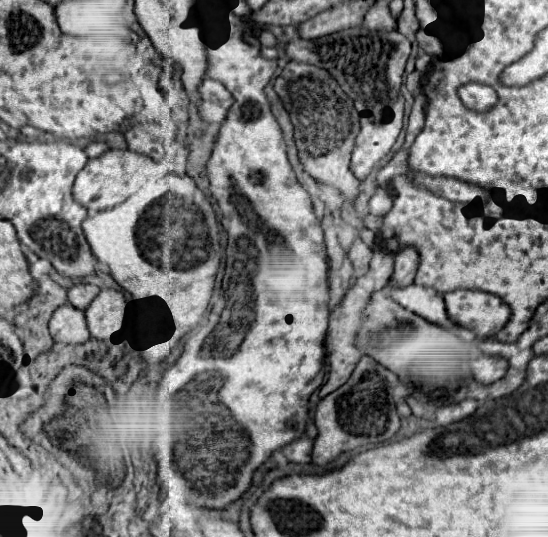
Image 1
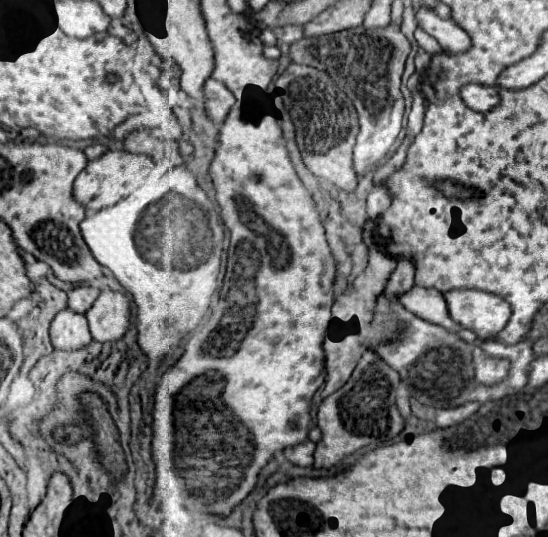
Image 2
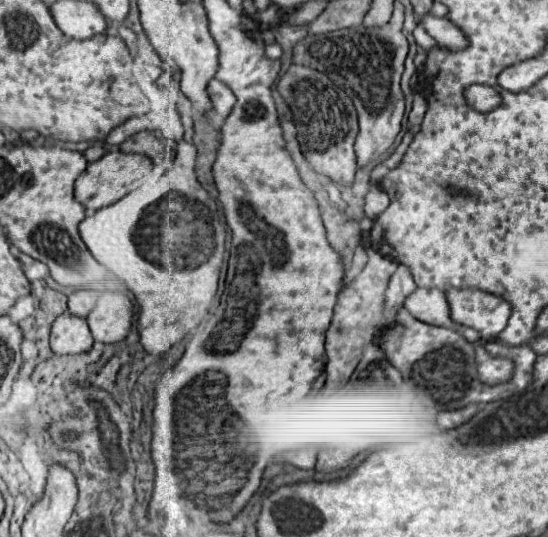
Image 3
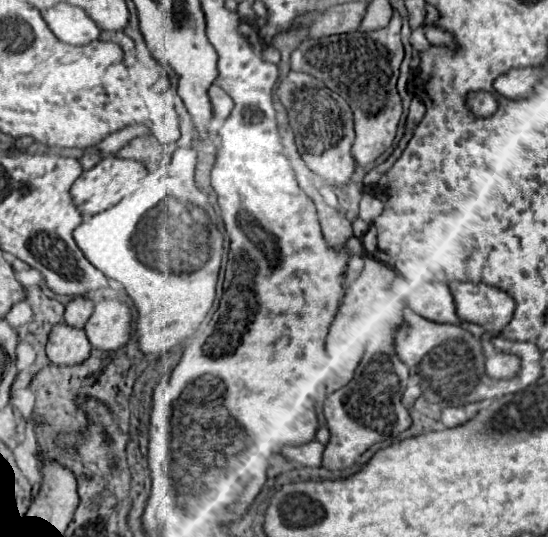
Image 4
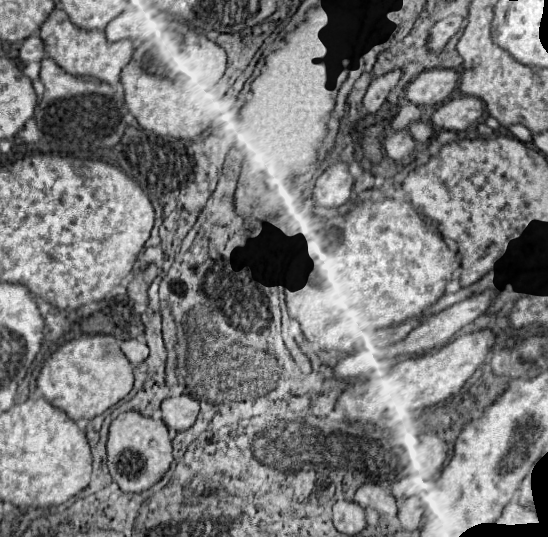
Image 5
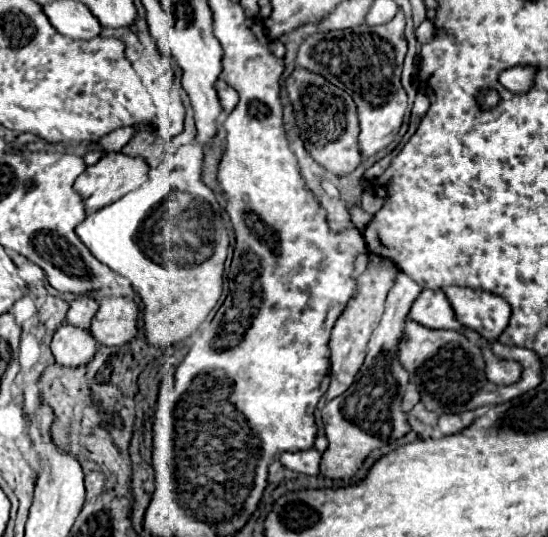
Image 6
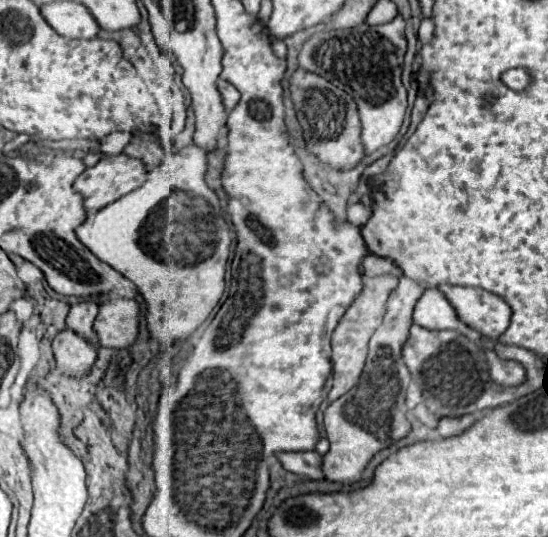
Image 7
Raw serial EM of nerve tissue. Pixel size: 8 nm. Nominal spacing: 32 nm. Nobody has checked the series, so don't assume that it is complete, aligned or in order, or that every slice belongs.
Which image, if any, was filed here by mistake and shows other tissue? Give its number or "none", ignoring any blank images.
5

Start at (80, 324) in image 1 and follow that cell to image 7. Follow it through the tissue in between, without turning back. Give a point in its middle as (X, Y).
(74, 355)

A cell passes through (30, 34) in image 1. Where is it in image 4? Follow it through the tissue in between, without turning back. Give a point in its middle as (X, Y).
(64, 95)

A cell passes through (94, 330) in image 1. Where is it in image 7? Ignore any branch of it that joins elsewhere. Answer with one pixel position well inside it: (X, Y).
(117, 327)

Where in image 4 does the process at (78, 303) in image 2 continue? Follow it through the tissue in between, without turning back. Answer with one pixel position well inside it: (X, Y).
(78, 310)

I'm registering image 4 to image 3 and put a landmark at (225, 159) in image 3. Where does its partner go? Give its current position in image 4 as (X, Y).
(221, 164)

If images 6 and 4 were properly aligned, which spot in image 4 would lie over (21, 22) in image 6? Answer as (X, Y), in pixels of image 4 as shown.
(17, 27)

